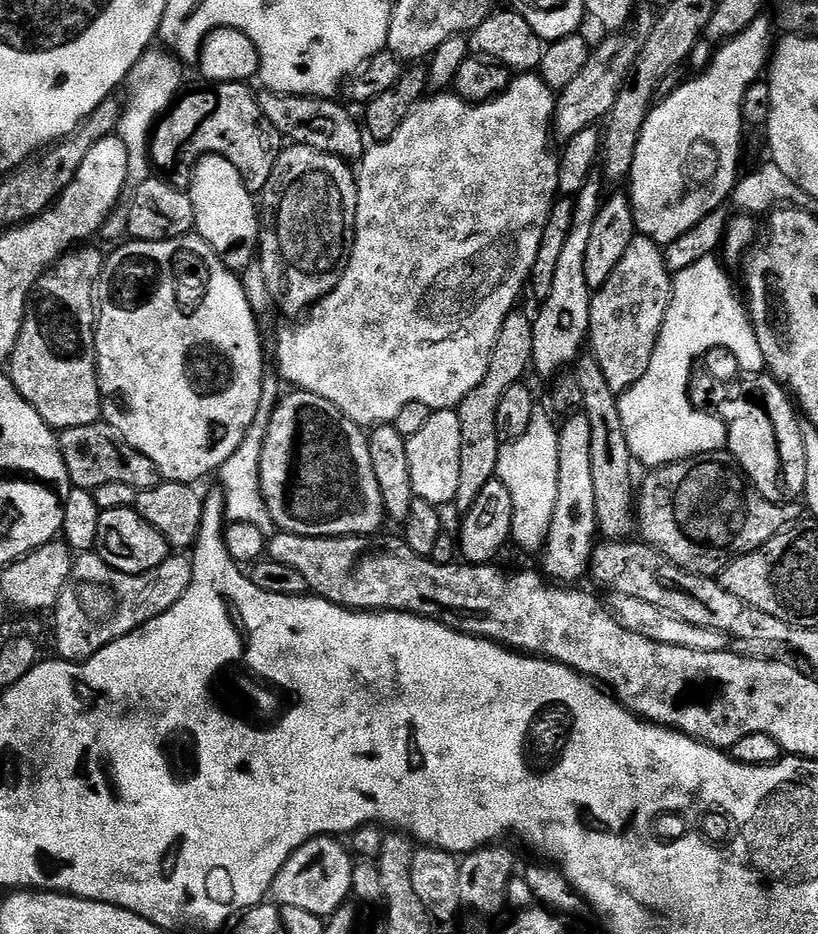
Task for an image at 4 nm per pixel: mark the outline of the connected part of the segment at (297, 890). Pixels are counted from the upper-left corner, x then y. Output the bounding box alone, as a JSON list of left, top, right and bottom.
[271,836,353,917]

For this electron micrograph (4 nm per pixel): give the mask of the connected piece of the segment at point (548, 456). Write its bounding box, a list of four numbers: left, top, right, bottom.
[496,412,559,553]

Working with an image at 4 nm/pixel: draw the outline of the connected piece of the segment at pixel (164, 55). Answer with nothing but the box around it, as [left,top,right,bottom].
[122,46,185,189]

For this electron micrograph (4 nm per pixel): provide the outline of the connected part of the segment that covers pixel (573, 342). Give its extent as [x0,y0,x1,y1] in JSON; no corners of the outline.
[532,174,605,376]

